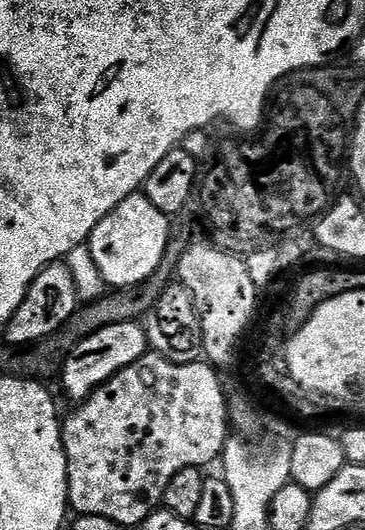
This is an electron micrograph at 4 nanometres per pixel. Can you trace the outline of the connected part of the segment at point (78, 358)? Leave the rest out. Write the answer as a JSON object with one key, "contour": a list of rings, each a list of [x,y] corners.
{"contour":[[[139,322],[109,324],[81,340],[75,345],[74,352],[68,354],[61,371],[63,390],[72,398],[72,403],[84,402],[97,387],[108,382],[117,372],[129,368],[129,364],[142,358],[148,350],[147,332]]]}

